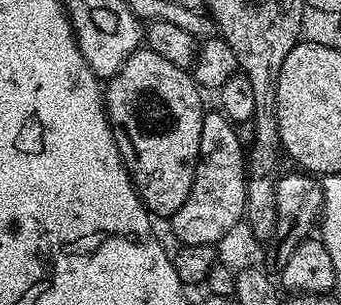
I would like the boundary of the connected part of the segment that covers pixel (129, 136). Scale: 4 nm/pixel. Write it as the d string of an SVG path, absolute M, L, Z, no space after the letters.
M139 49L127 57L123 69L115 73L103 87L105 112L109 114L109 124L113 126L113 136L125 168L137 188L137 195L145 202L150 216L171 217L187 201L197 168L199 157L199 137L203 129L205 111L201 107L202 88L197 86L192 74L186 68L173 65L167 58L150 49Z

